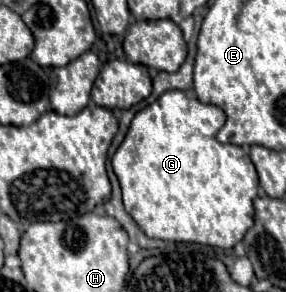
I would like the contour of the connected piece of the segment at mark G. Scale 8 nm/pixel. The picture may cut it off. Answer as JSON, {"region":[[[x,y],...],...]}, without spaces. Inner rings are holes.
{"region":[[[169,90],[151,106],[137,112],[131,128],[111,158],[113,170],[123,190],[123,204],[129,216],[149,238],[171,242],[195,242],[217,248],[233,248],[255,224],[253,200],[259,190],[259,176],[241,146],[217,142],[217,132],[225,124],[225,112],[217,106],[203,104],[181,90]]]}

